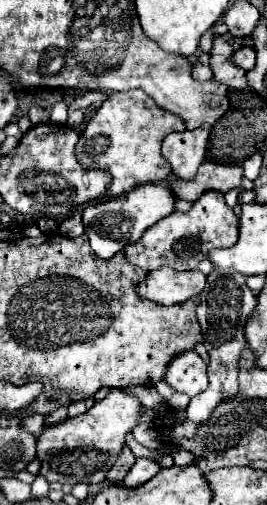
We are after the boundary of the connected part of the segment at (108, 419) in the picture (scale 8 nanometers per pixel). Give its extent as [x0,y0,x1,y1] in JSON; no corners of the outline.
[38,389,142,485]

